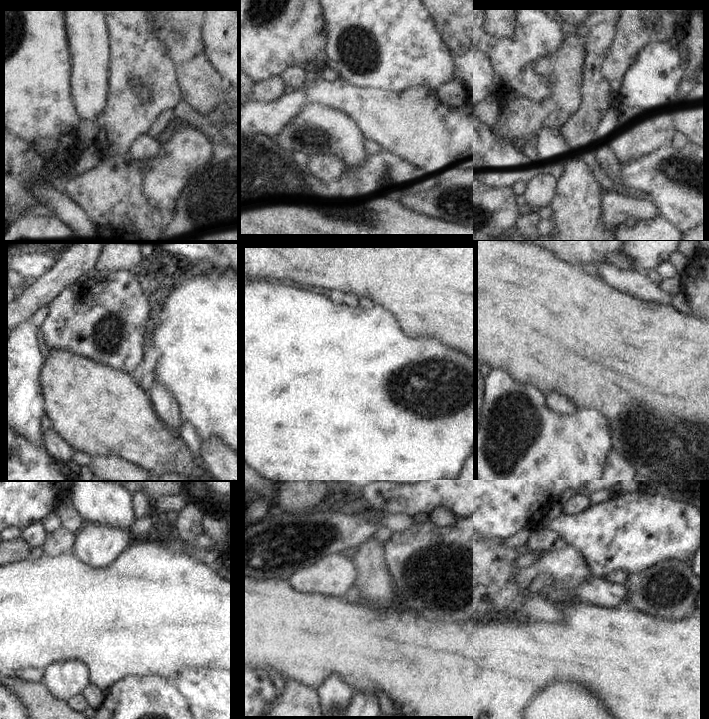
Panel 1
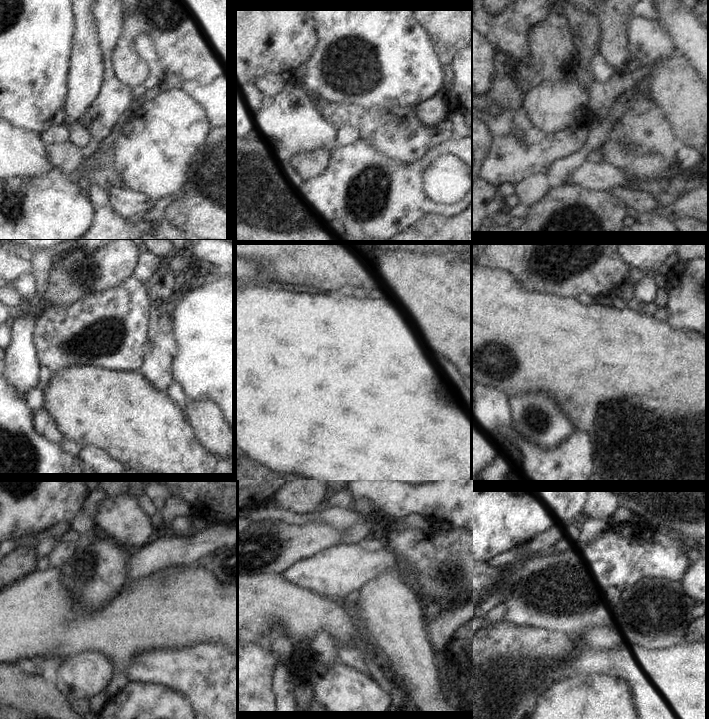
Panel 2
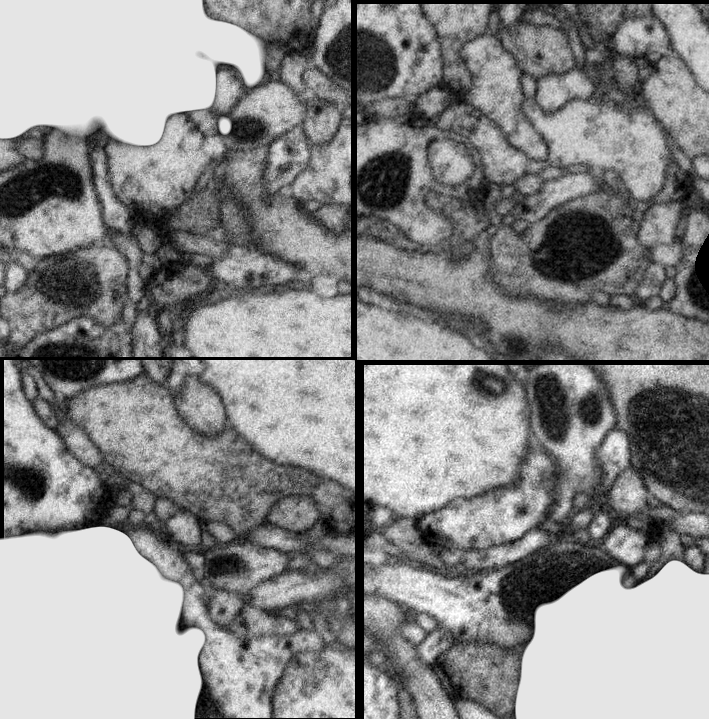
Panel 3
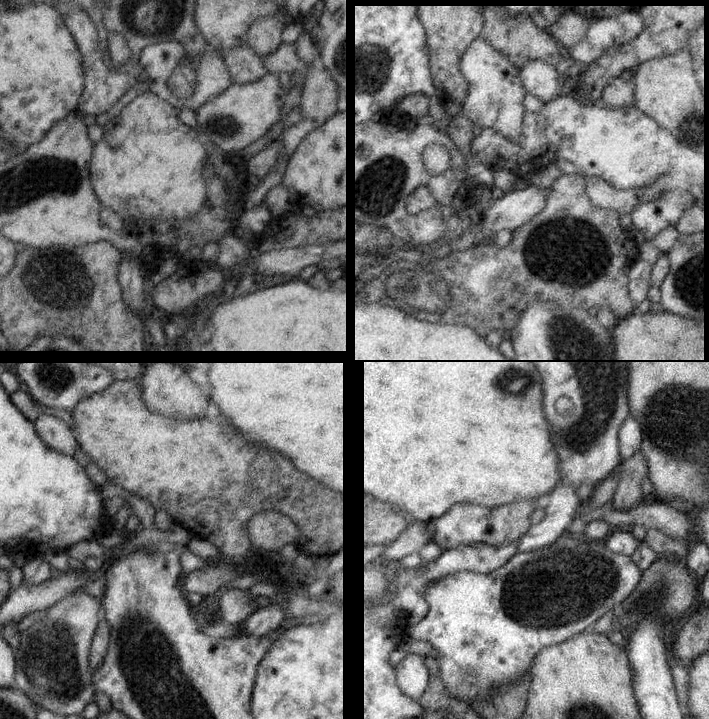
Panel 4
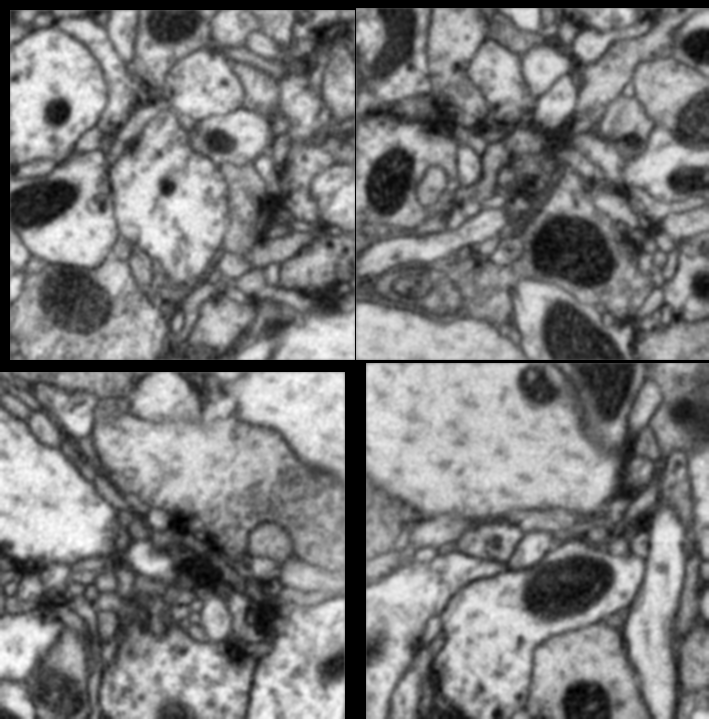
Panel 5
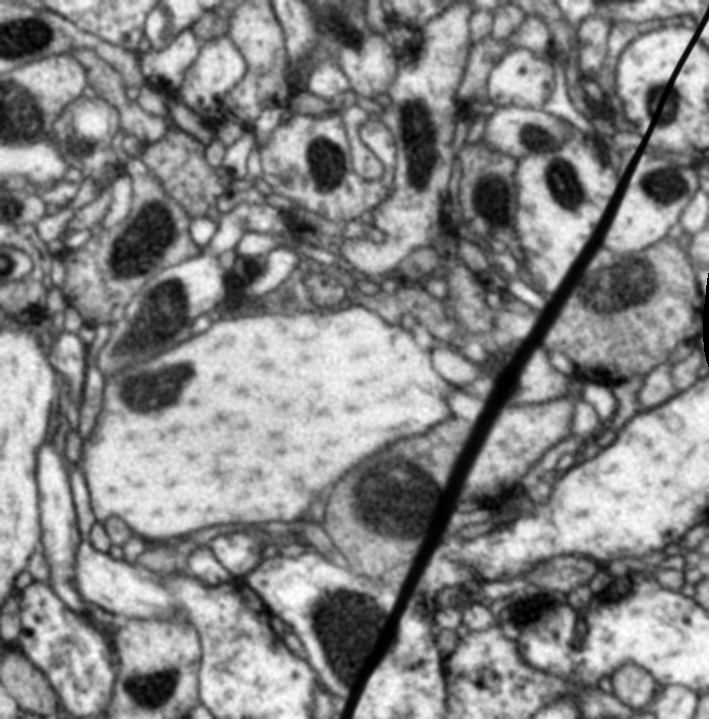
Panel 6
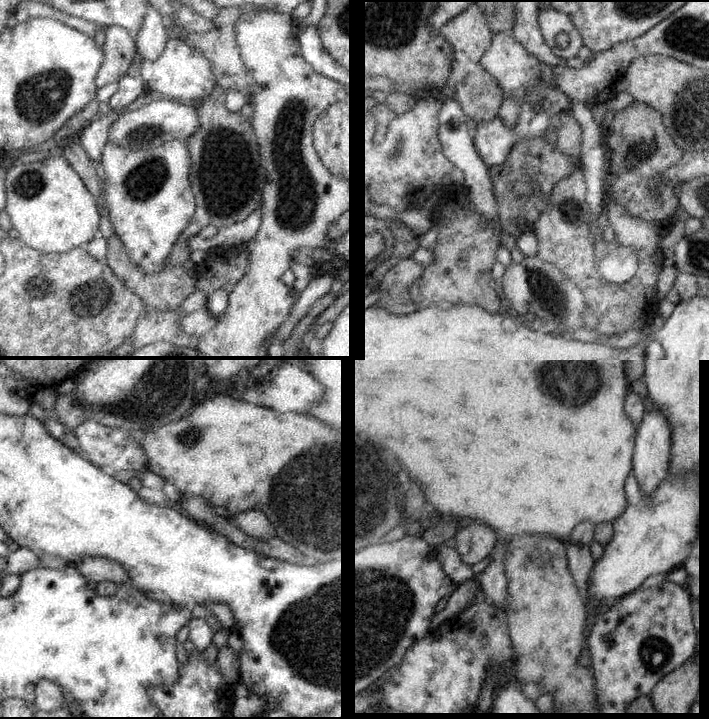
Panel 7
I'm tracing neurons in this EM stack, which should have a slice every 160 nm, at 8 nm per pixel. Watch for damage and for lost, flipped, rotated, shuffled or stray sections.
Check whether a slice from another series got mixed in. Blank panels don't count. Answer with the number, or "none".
none

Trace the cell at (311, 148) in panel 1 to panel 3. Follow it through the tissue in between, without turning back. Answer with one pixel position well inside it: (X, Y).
(265, 113)

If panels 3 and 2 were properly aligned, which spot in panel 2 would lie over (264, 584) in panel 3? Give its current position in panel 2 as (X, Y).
(269, 573)

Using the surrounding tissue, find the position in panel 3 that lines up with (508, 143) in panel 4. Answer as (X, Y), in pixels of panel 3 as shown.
(516, 141)

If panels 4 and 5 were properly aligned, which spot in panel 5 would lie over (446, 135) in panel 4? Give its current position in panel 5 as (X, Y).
(453, 136)

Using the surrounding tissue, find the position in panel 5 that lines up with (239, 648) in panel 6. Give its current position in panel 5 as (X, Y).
(493, 645)

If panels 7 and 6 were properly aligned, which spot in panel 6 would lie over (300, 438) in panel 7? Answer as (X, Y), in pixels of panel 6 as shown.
(415, 451)

